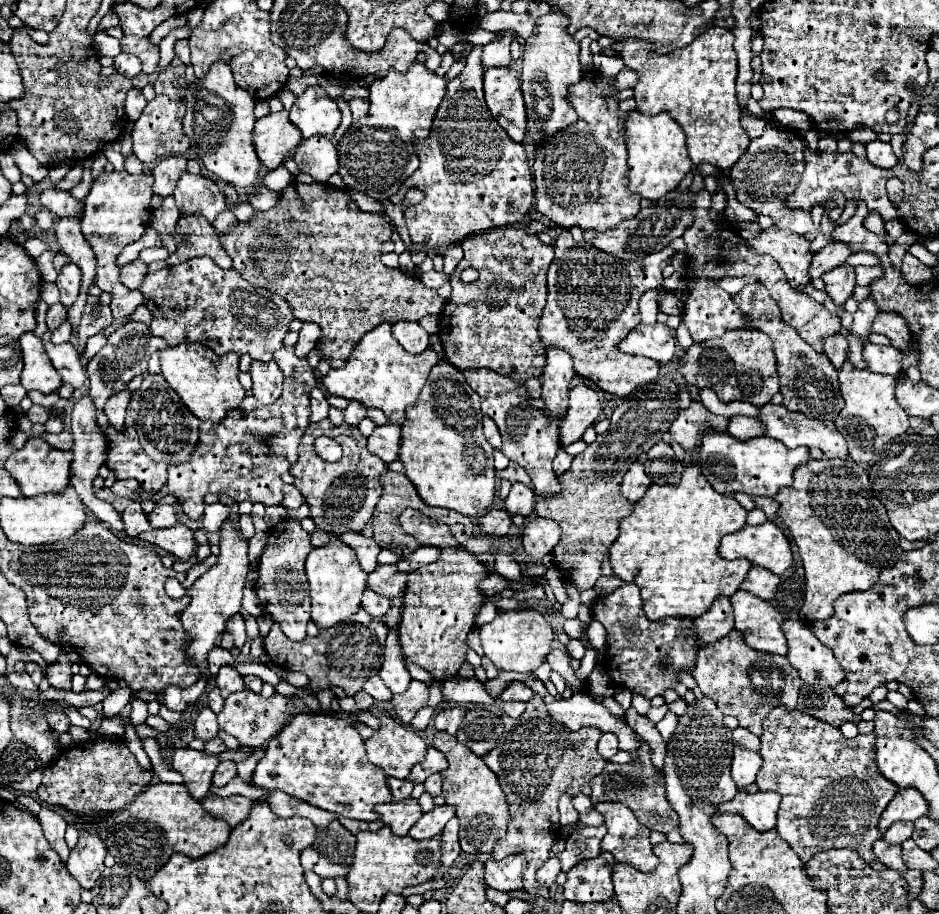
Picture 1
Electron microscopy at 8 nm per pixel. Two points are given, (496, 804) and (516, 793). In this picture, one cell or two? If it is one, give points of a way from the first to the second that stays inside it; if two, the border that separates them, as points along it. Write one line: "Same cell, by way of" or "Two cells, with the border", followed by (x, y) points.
Two cells, with the border (487, 765), (499, 779), (499, 784), (505, 793), (509, 803), (509, 812), (512, 816), (512, 820), (507, 826), (506, 836), (498, 839), (495, 844)

